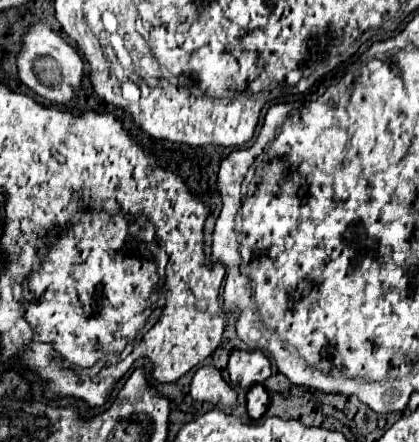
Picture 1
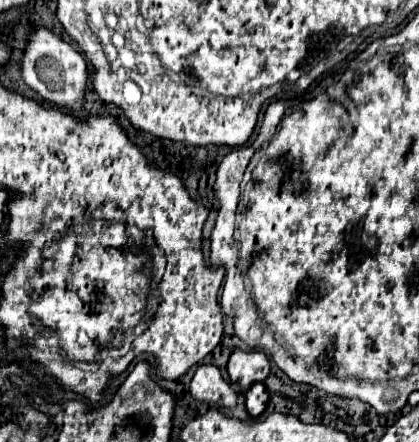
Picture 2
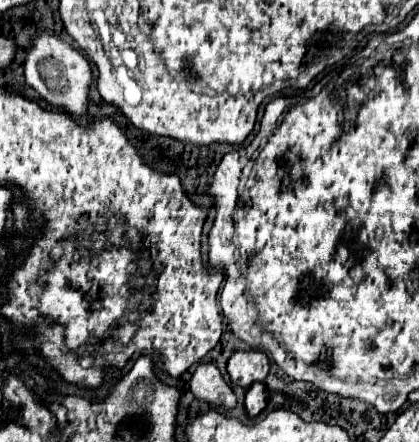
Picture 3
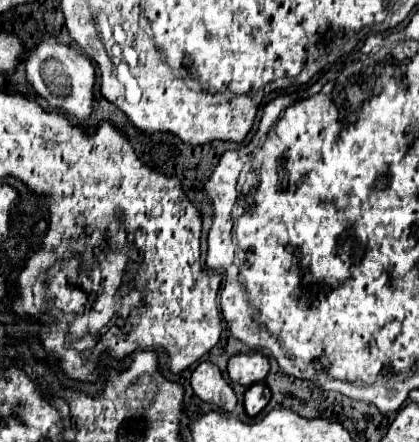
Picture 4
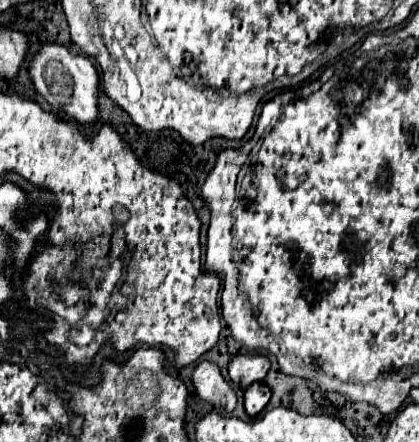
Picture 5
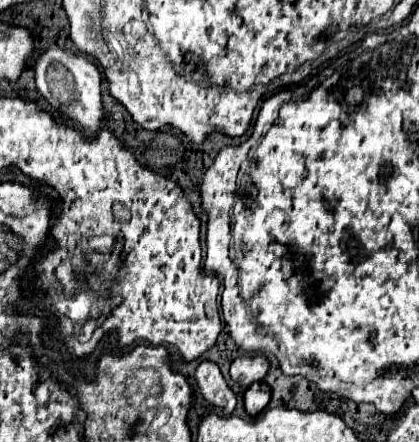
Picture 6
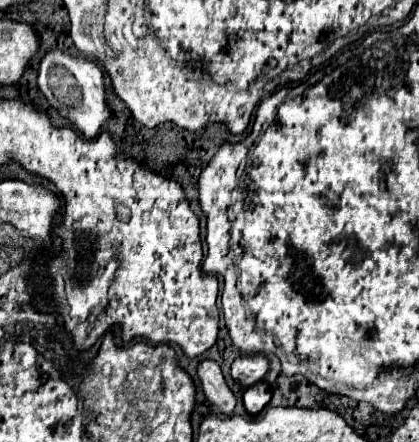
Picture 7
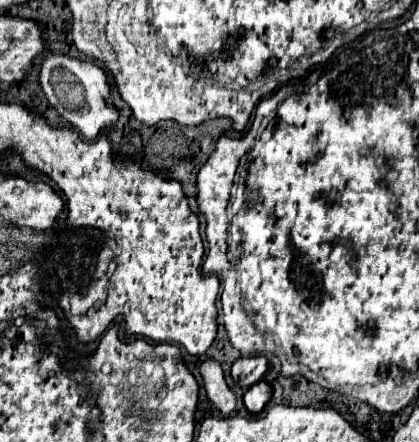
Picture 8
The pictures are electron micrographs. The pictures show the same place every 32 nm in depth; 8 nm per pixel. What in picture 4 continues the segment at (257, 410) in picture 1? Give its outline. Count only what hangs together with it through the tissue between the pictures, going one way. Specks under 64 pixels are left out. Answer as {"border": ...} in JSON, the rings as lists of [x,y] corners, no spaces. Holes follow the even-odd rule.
{"border":[[[260,382],[260,384],[252,384],[246,394],[244,394],[244,406],[246,406],[246,412],[250,416],[256,416],[270,400],[270,388]]]}

